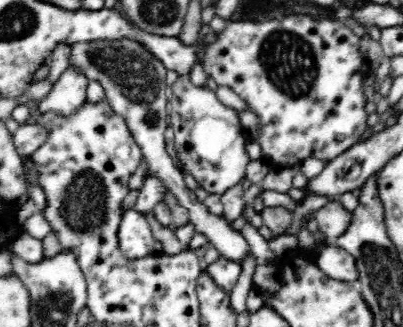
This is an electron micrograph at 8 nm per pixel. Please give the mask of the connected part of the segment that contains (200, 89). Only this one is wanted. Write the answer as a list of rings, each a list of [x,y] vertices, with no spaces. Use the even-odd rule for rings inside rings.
[[[179,75],[176,81],[171,85],[173,98],[169,101],[171,104],[171,128],[174,130],[175,150],[179,158],[180,170],[193,175],[200,186],[203,186],[211,194],[224,194],[232,186],[239,184],[246,175],[246,166],[251,160],[245,149],[245,145],[251,138],[241,125],[239,113],[233,108],[225,106],[217,99],[212,84],[195,86],[190,81],[189,75]]]

